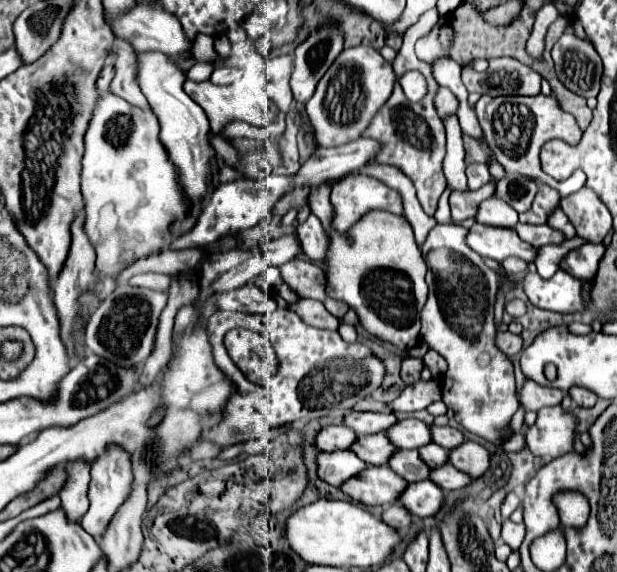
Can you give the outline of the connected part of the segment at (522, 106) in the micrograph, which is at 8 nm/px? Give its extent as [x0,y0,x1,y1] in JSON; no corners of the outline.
[475,93,585,199]

